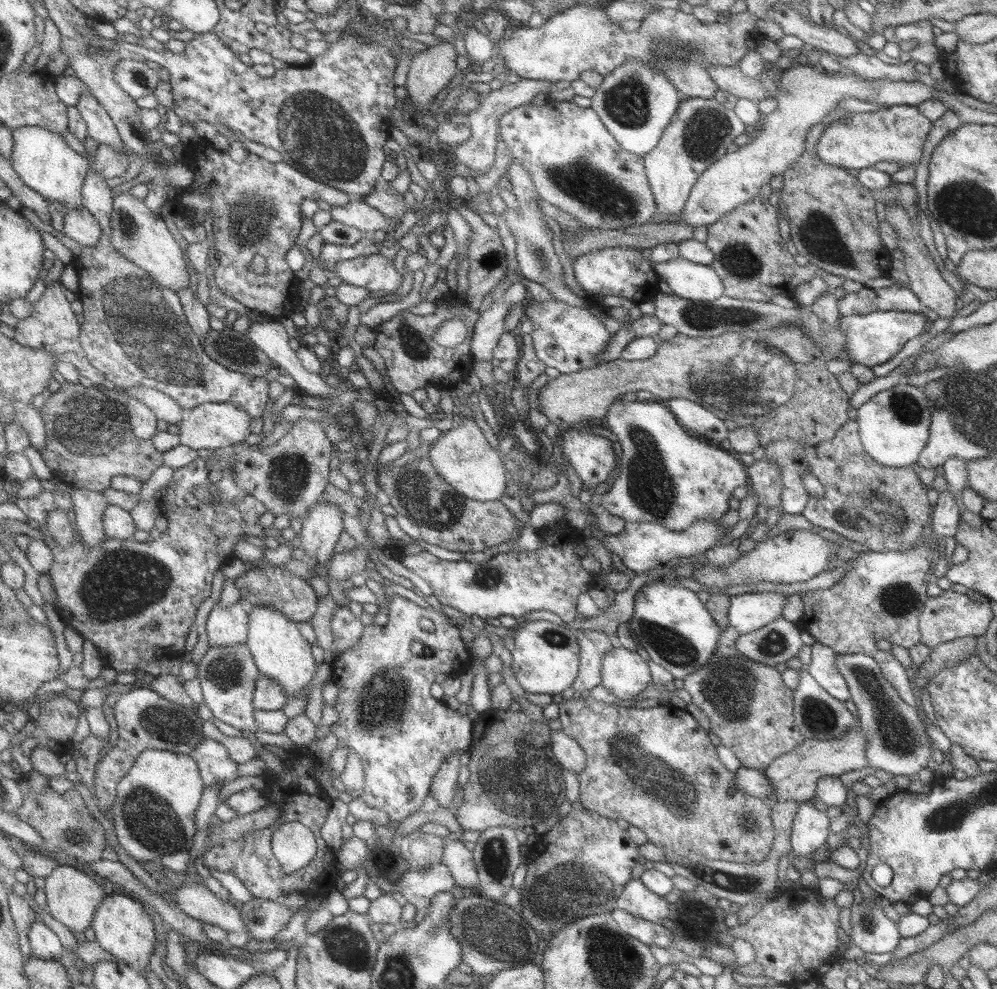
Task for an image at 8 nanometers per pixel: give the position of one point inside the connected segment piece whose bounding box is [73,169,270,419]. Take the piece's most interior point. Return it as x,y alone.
137,332

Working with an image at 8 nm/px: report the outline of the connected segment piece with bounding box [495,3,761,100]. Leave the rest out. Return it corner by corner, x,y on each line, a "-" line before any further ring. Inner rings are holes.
659,3
656,6
652,6
652,8
646,13
646,16
641,20
640,27
637,30
634,30
633,32
626,32
618,23
615,23
614,21
611,21
609,19
606,11
602,9
592,8
588,5
576,5
571,6
565,11
562,11
561,13
556,13
554,16
546,19
544,21
544,24
542,24
542,26
539,26
538,28
528,27
526,25
514,25
512,35
508,39
503,38
499,42
499,44
496,44
495,55
504,58
504,62
502,62
502,64
505,66
505,68
507,70
514,71
514,74
518,74
518,76
520,76
520,79
543,81
546,83
572,83
575,80
579,79
578,77
580,77
581,72
586,72
590,70
604,76
610,74
610,72
614,71
615,69
618,69
618,67
620,67
621,65
624,65
624,62
626,62
627,60
639,60
640,62
643,62
646,67
650,67
652,68
652,70
660,71
662,72
662,74
666,75
666,77
668,77
668,81
670,81
670,83
672,83
672,85
676,87
676,90
679,91
680,96
694,100
714,100
715,95
719,89
718,86
714,82
712,82
710,76
708,76
708,69
710,69
710,67
732,67
735,65
737,66
738,62
740,62
740,59
749,51
746,42
748,42
748,40
750,39
758,42
759,38
761,38
760,36
758,36
758,30
756,28
756,21
758,19
759,18
754,15
754,13
750,13
747,10
744,12
733,14
728,22
702,22
701,20
698,20
686,7
678,9
666,8
662,3

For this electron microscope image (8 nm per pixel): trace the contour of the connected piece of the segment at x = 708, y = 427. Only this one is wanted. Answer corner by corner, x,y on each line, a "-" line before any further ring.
672,398
665,404
693,437
716,445
728,438
729,430
724,421
696,402
687,398

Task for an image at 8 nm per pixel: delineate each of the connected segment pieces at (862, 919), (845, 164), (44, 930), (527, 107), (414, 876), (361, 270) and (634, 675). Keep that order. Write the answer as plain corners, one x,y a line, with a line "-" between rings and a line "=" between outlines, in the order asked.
880,896
853,903
851,927
848,930
852,945
877,956
893,952
901,936
897,923
888,919
884,913
884,906
889,904
891,902
887,898
=
892,106
877,112
854,114
828,124
815,145
818,159
836,168
862,170
878,162
896,162
901,168
918,164
933,122
914,106
=
36,921
30,929
30,936
34,956
47,961
60,961
65,955
63,939
47,923
=
531,102
512,108
500,119
500,136
508,150
529,173
537,196
588,229
619,230
652,223
658,214
642,157
620,149
612,134
592,108
580,108
562,102
562,114
550,104
534,106
=
446,863
430,870
410,869
399,880
399,891
408,902
419,908
415,921
420,924
430,913
431,904
438,893
452,893
456,879
=
382,254
340,261
333,274
339,276
343,283
368,288
377,294
383,290
396,292
404,282
394,261
=
624,647
609,650
602,659
601,686
618,701
632,701
651,683
648,663

